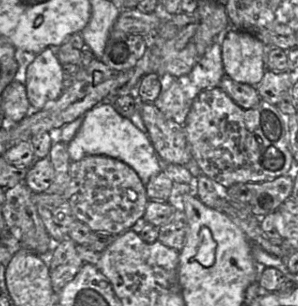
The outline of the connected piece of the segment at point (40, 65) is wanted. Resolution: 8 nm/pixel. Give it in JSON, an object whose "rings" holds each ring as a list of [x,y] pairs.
{"rings":[[[47,48],[36,55],[25,72],[27,98],[32,111],[41,111],[64,91],[65,73],[56,52]]]}

